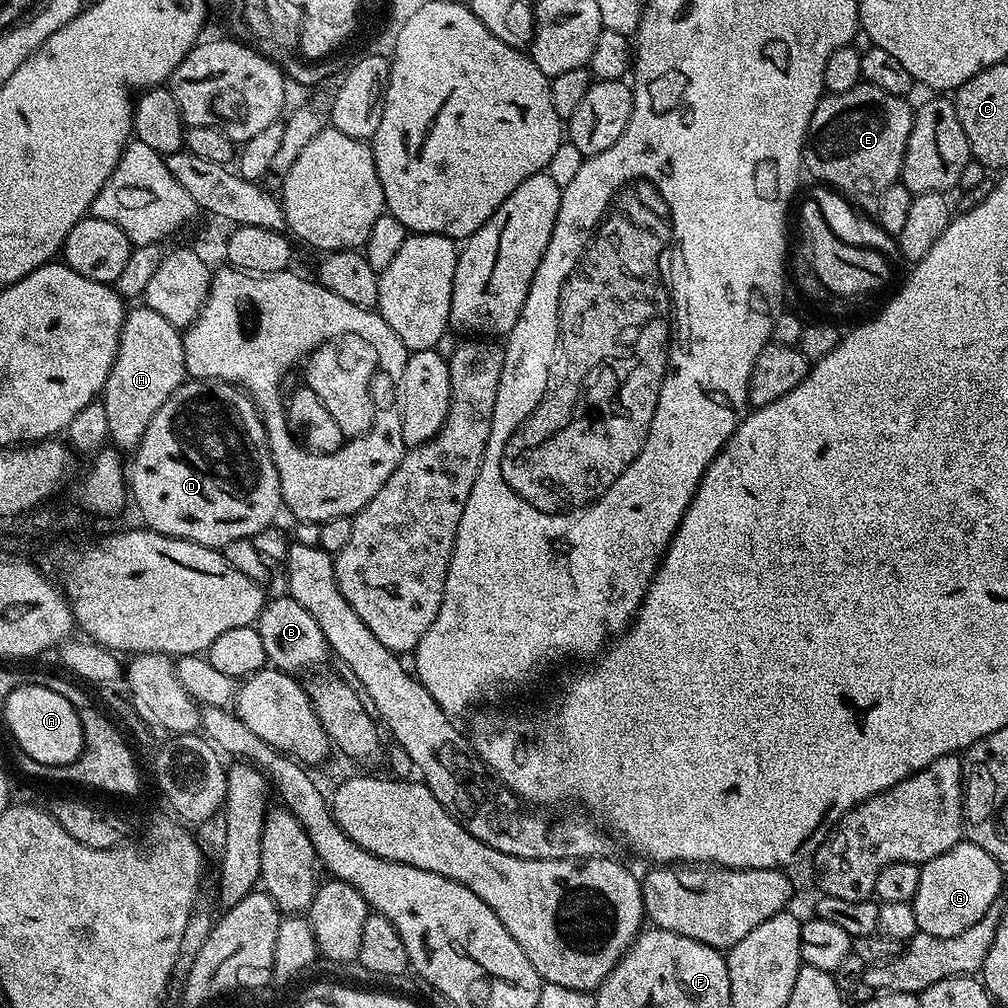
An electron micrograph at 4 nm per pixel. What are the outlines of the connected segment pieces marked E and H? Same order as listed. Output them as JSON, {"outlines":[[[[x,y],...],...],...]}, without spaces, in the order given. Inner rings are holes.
{"outlines":[[[[858,83],[850,90],[845,92],[833,92],[825,95],[819,102],[818,106],[814,110],[814,114],[810,118],[810,126],[808,127],[808,133],[804,139],[804,154],[802,157],[803,167],[812,176],[817,176],[821,185],[829,188],[836,189],[837,192],[848,197],[849,200],[855,202],[857,205],[868,206],[875,205],[879,200],[881,194],[886,190],[886,186],[897,183],[900,178],[900,171],[902,170],[902,162],[904,161],[904,155],[906,154],[906,142],[910,138],[910,130],[912,129],[912,118],[914,115],[913,105],[908,105],[909,101],[902,96],[895,96],[894,94],[886,94],[886,90],[878,90],[878,86],[873,84]]],[[[147,306],[127,309],[120,328],[120,341],[114,366],[104,383],[102,402],[106,406],[106,422],[111,443],[117,449],[135,450],[154,414],[186,380],[186,358],[181,329],[175,328],[158,310]]]]}

